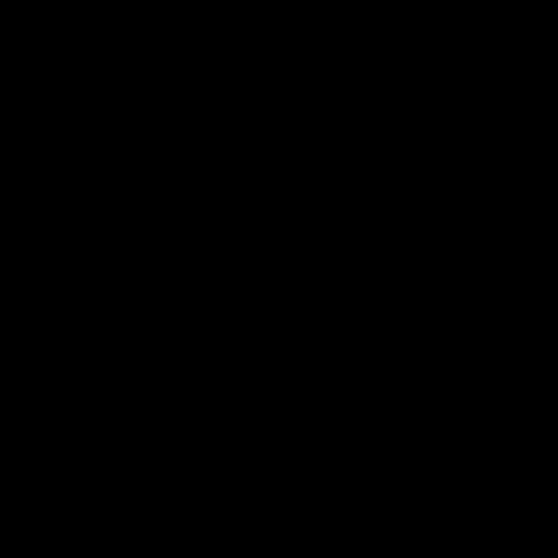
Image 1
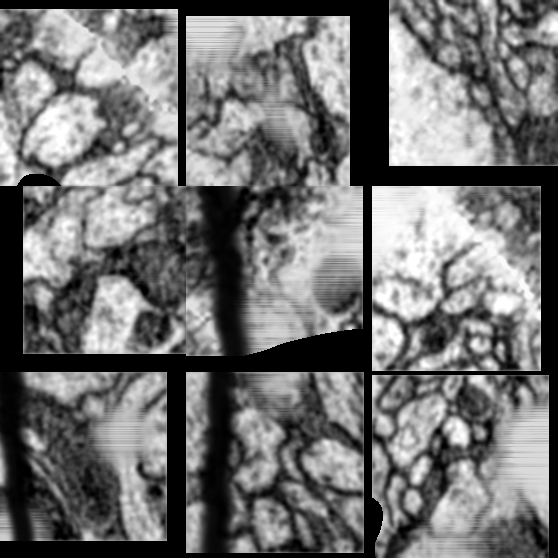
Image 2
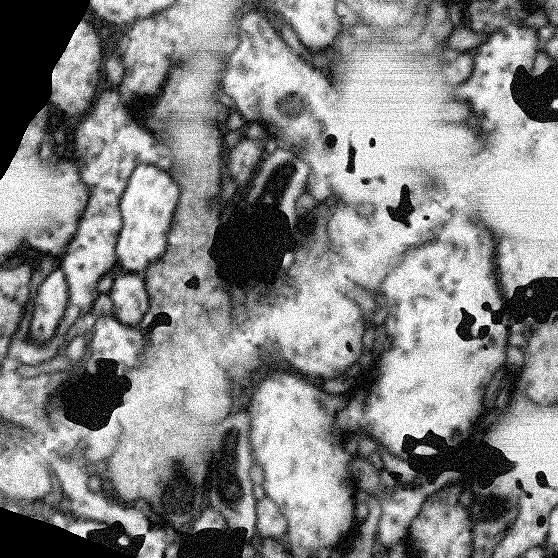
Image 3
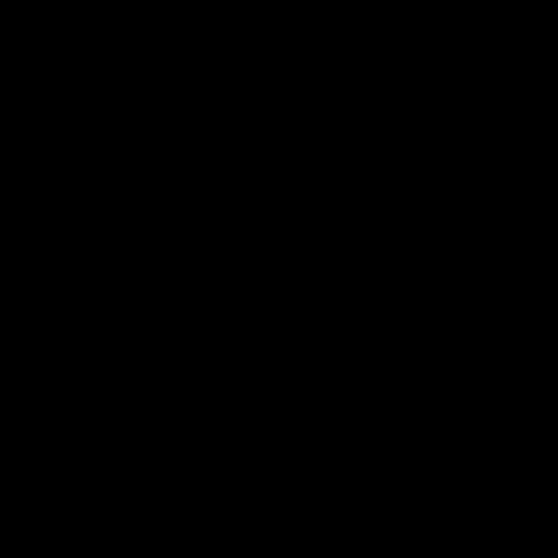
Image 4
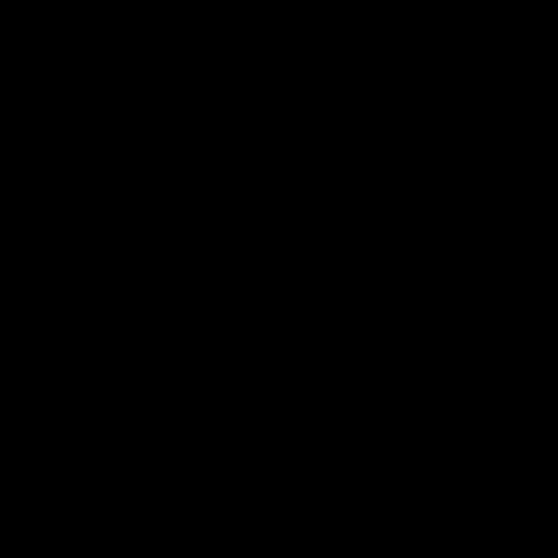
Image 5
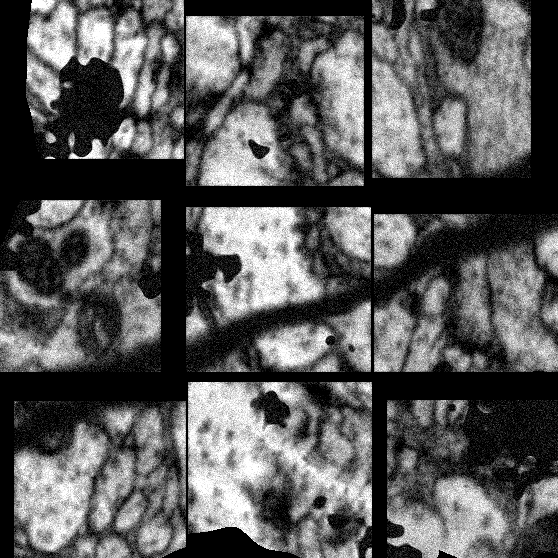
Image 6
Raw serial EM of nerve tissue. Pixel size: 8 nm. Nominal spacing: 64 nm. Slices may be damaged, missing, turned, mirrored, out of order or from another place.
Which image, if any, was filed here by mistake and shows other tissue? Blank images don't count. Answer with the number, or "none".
2

